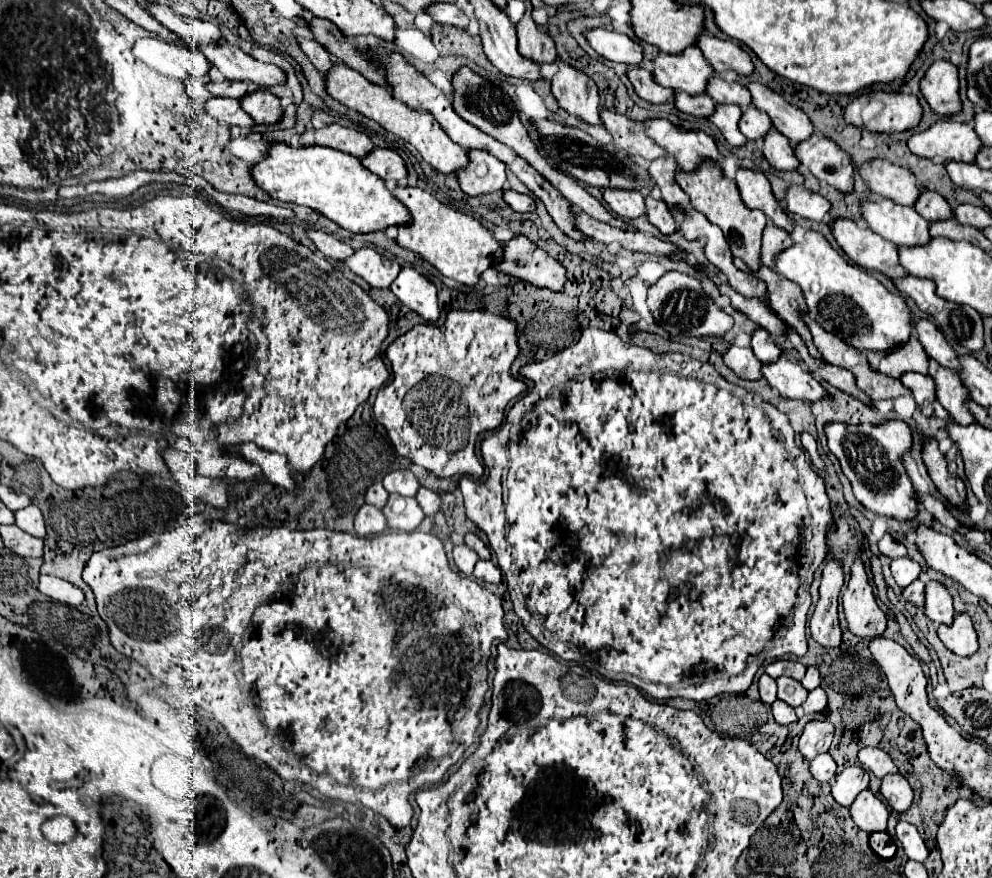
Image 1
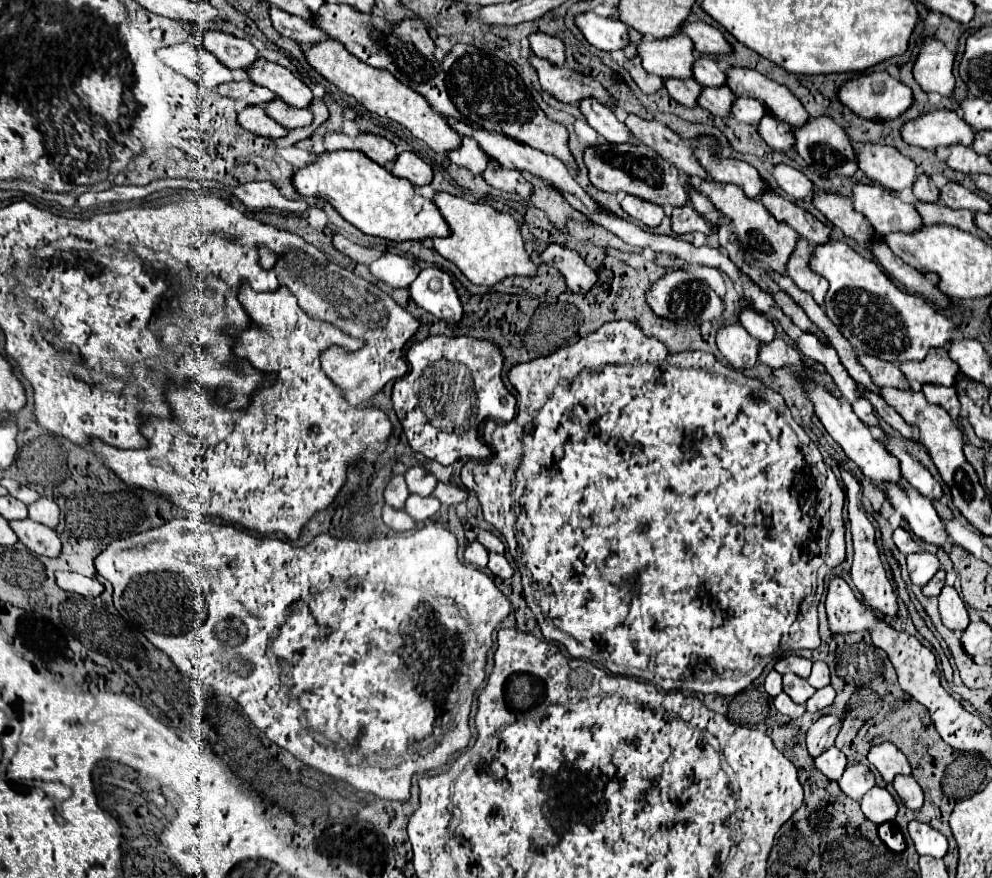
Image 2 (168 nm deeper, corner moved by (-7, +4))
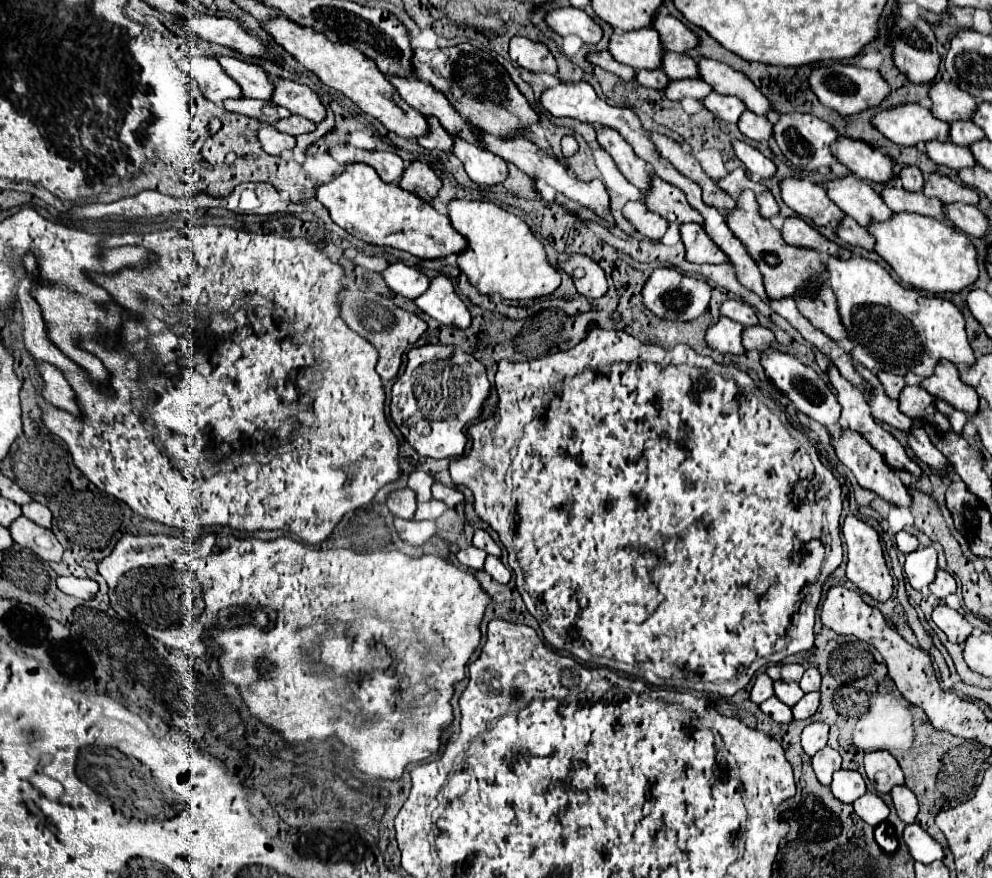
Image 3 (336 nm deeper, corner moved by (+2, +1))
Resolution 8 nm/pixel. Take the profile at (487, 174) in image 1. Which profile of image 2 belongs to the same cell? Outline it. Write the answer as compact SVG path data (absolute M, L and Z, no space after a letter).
M463 137L461 147L455 151L449 151L449 159L453 163L457 163L459 167L467 167L475 175L481 175L487 167L487 161L489 161L485 151L471 137Z

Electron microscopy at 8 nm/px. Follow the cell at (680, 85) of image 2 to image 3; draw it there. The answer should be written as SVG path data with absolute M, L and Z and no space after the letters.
M638 70L636 72L636 82L646 86L646 88L654 88L658 92L664 92L670 84L670 78L666 76L664 70L654 70L654 72L648 72L648 70Z

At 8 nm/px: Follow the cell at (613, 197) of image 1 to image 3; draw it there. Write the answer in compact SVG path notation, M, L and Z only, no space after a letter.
M626 202L622 208L622 214L628 218L628 222L646 238L652 240L660 240L668 228L666 218L646 210L646 206L642 202Z

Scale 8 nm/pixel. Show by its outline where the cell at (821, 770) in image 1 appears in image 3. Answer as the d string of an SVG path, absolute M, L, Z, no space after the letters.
M830 746L822 748L820 752L816 752L812 756L812 766L814 766L814 772L820 780L820 784L830 784L832 782L832 774L840 768L840 754L836 750L832 750Z

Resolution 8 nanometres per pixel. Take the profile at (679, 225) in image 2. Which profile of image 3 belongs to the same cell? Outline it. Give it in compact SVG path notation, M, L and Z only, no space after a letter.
M696 222L682 224L680 236L686 246L686 258L690 262L696 262L696 264L726 262L726 254L722 254L722 250L718 250L718 246L714 246L714 242L710 242L710 238L706 238L706 232L702 230L700 224L696 224Z

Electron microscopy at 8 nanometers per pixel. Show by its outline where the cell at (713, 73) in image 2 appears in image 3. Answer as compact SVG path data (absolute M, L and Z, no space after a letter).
M666 52L664 58L664 72L672 78L672 80L684 80L684 78L702 78L698 64L694 58L690 58L688 54L676 54L676 52Z

